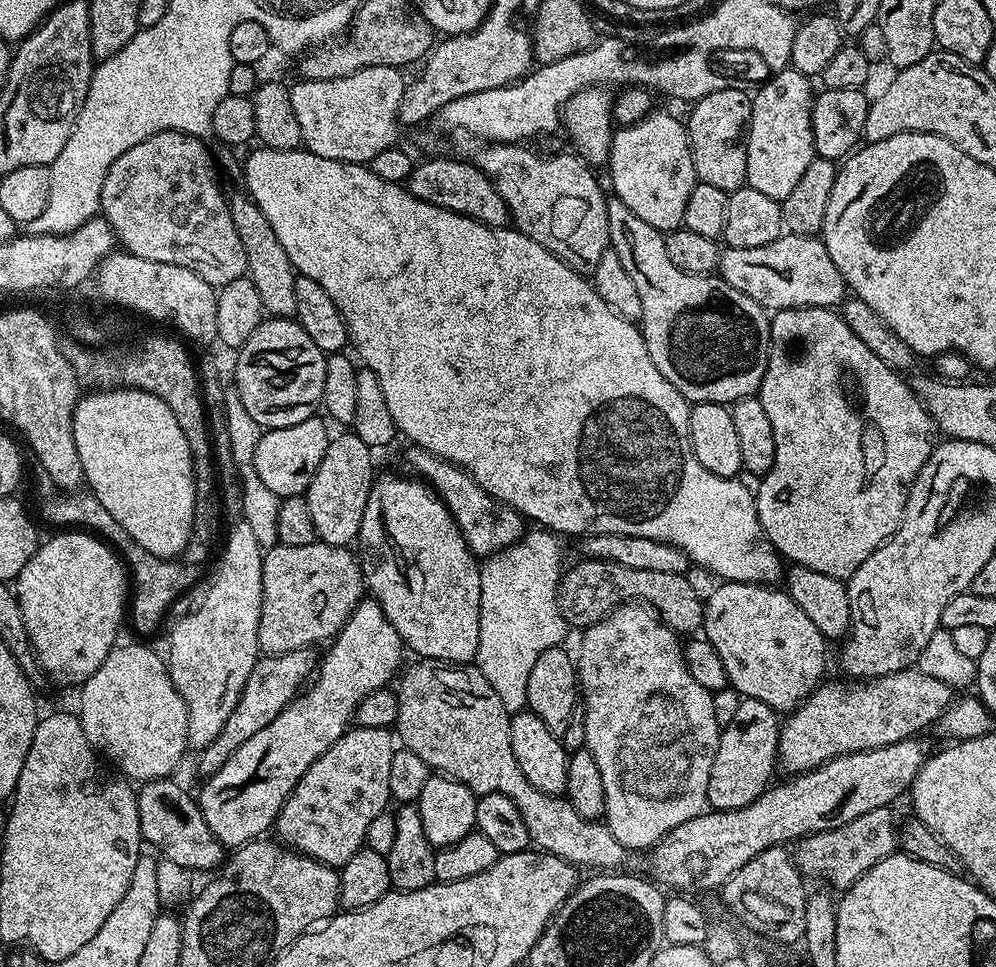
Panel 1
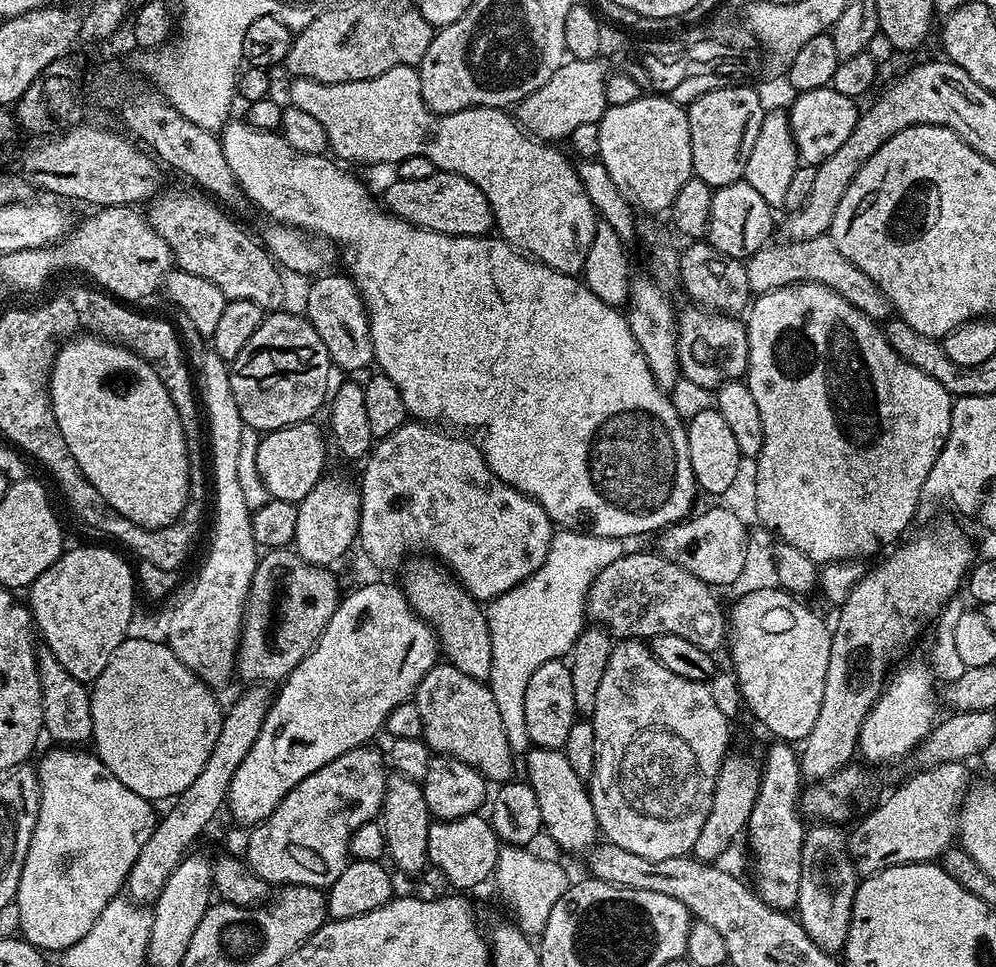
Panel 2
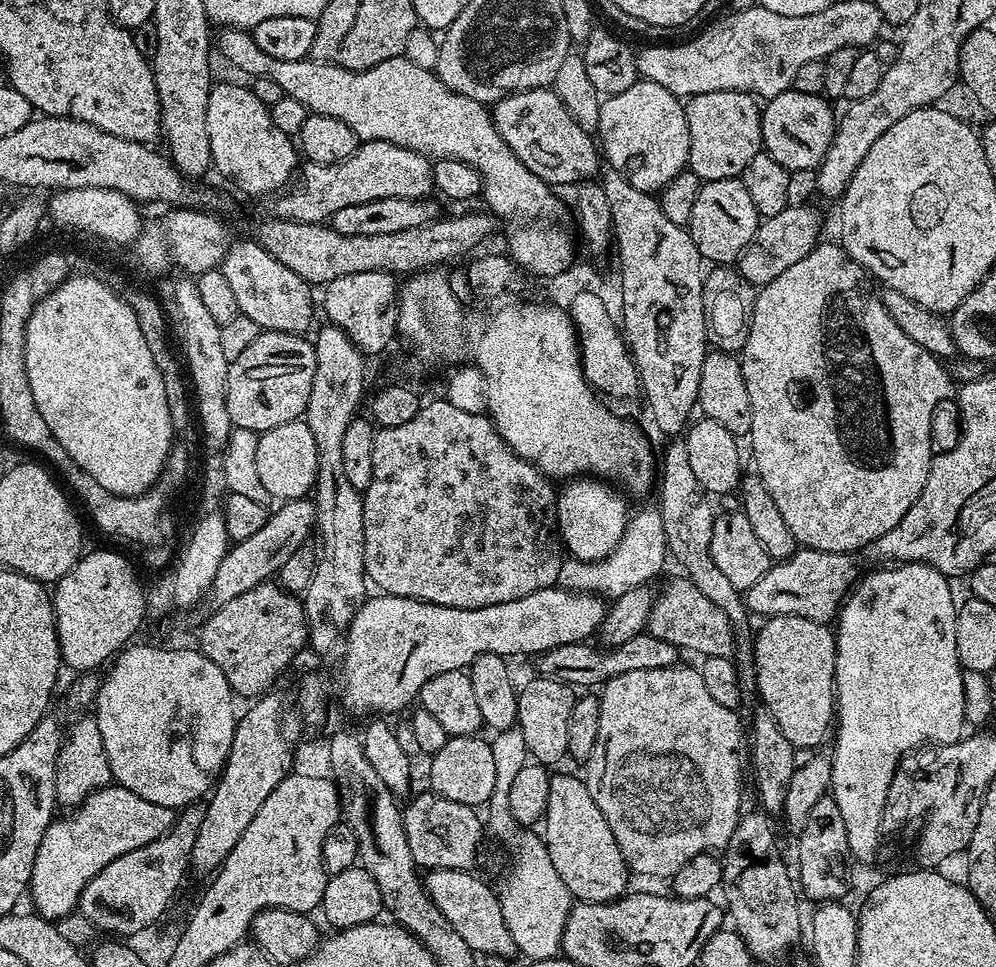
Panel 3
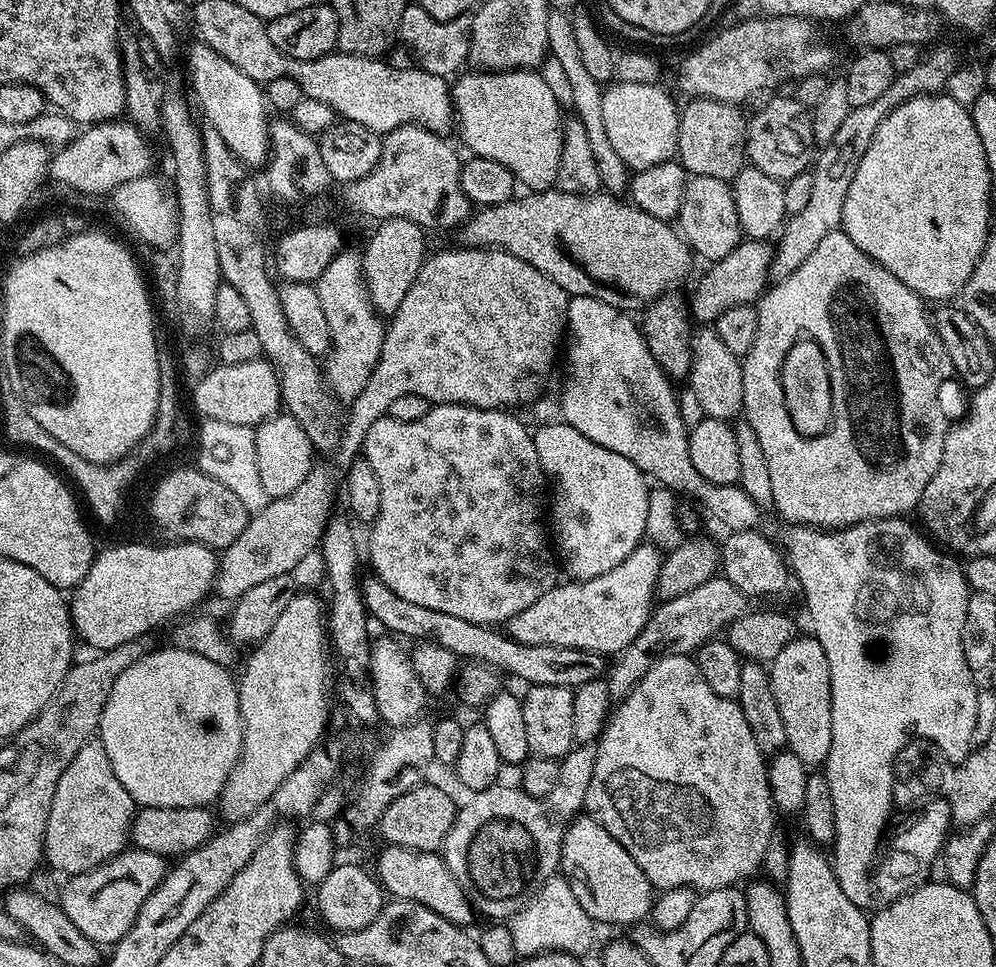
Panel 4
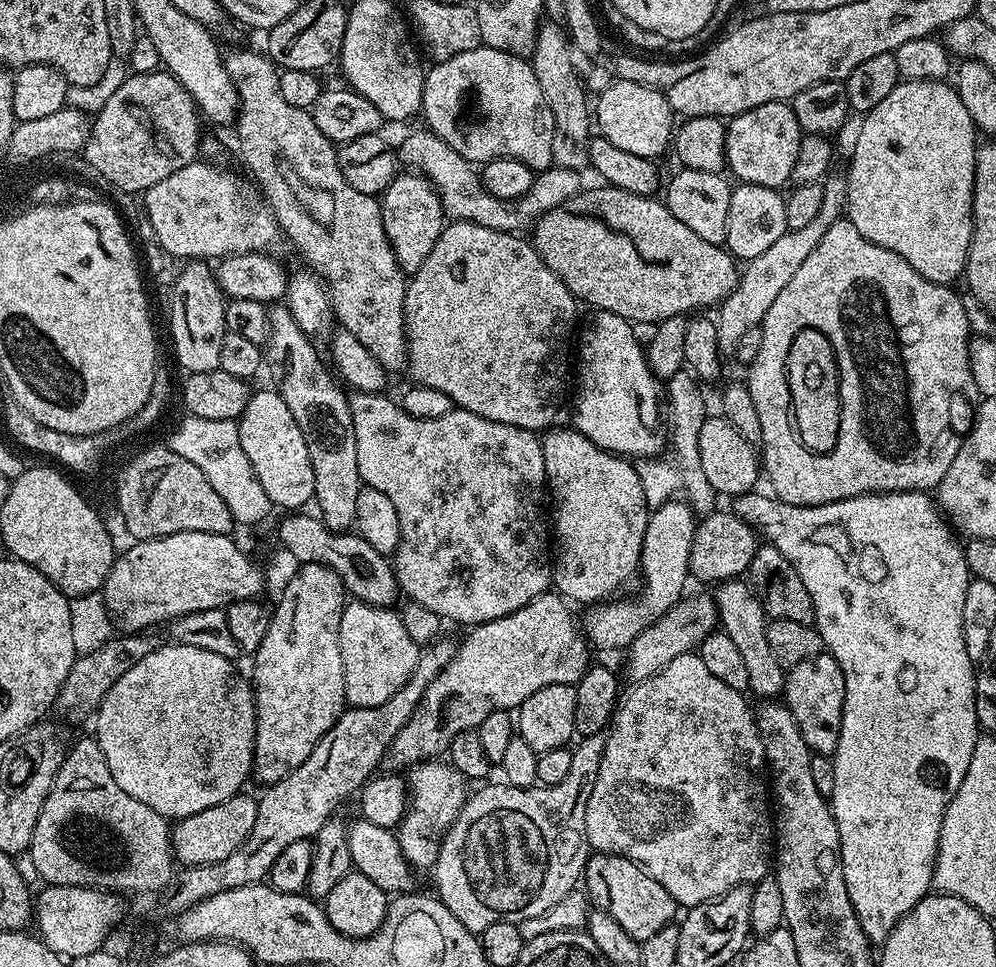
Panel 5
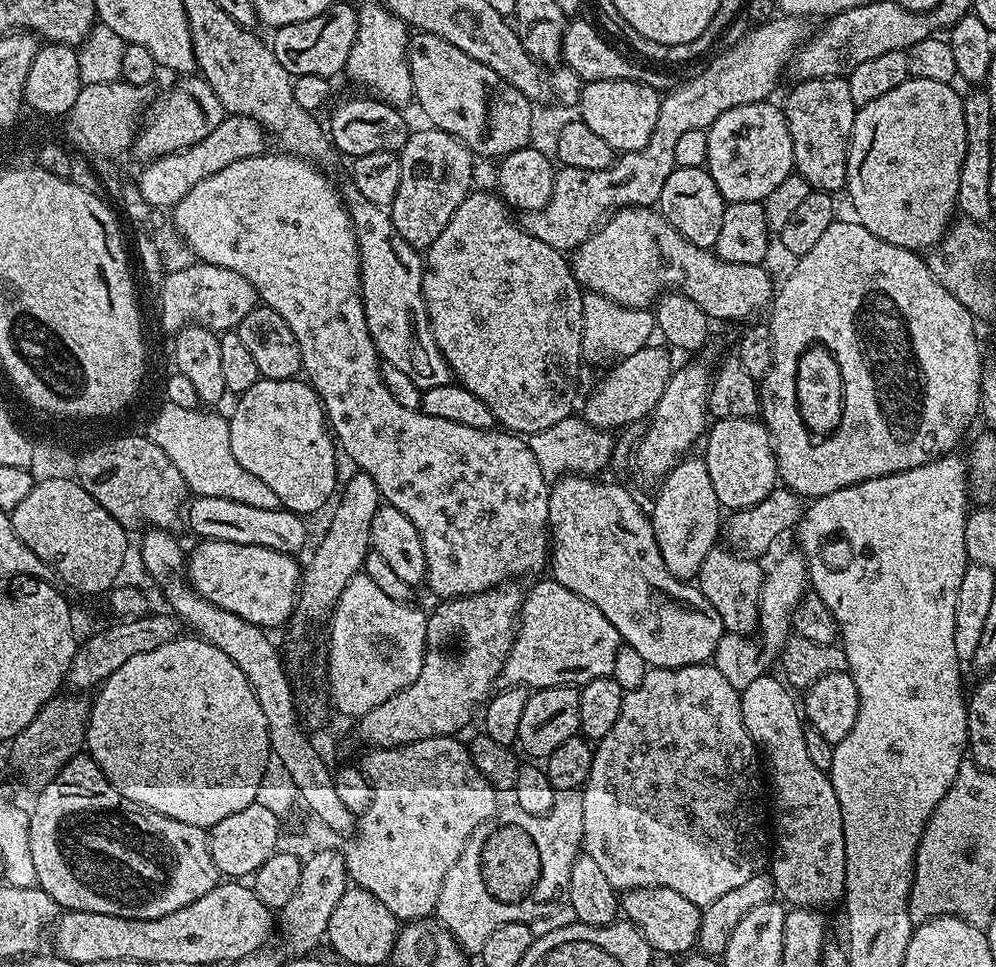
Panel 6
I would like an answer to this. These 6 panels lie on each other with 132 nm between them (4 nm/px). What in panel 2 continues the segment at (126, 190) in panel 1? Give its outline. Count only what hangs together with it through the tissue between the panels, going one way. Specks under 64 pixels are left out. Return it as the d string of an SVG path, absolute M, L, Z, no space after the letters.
M167 188L147 201L146 215L158 238L170 246L175 267L181 272L198 274L198 278L214 282L214 286L222 290L225 301L249 300L265 310L279 309L284 300L285 277L263 243L256 241L255 244L231 220L233 217L205 193Z

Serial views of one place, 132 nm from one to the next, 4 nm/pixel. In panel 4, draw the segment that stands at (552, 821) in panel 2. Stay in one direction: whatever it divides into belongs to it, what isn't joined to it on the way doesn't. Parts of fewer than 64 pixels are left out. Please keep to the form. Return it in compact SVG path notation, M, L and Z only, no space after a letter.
M581 814L568 825L560 855L560 872L578 898L578 904L597 925L636 926L649 919L654 903L651 882L642 874L642 866L630 858L622 842L592 816Z

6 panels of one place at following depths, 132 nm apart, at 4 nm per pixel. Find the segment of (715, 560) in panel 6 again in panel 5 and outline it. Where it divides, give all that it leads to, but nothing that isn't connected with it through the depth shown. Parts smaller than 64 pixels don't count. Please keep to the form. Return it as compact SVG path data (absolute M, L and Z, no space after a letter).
M737 578L734 580L721 580L714 588L714 599L716 602L716 615L719 627L734 642L738 650L738 655L742 658L742 663L746 665L746 676L748 678L748 692L753 697L761 696L759 699L764 702L772 702L784 691L784 678L786 669L780 665L778 658L774 658L774 650L770 650L770 638L766 638L770 618L764 612L764 607L760 604L760 599L756 597L756 591L748 583L747 579Z

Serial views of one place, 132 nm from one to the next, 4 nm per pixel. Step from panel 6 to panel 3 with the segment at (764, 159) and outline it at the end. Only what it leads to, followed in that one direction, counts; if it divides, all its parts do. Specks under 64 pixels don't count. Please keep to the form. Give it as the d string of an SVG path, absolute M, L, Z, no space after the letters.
M795 90L771 97L763 105L760 117L763 151L768 152L774 162L787 168L789 172L819 168L826 150L832 144L838 119L837 113L832 113L827 102L829 103L823 95L802 94Z

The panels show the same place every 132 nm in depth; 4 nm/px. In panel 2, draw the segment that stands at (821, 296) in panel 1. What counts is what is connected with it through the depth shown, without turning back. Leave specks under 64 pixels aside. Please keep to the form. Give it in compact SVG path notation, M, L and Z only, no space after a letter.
M831 235L776 243L759 248L753 256L748 257L744 265L748 286L753 293L769 292L791 284L825 284L830 290L842 294L842 298L846 298L850 306L862 310L862 314L866 314L871 320L883 322L893 315L891 302L886 294L882 294L874 278L870 278L870 274L862 274L862 270L858 270L858 266L854 266L854 262L850 262L850 258L842 254L842 250L834 246Z

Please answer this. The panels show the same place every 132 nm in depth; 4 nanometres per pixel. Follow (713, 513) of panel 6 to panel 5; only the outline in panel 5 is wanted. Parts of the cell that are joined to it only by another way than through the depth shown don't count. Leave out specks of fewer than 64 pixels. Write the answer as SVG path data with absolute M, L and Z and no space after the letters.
M680 498L668 500L649 515L640 555L644 593L637 600L613 598L607 602L593 604L585 611L588 613L582 616L582 631L585 640L593 649L627 649L628 645L634 642L634 638L638 638L643 628L662 618L662 614L666 614L684 599L686 595L684 587L687 586L688 580L690 581L690 558L697 523L696 513Z

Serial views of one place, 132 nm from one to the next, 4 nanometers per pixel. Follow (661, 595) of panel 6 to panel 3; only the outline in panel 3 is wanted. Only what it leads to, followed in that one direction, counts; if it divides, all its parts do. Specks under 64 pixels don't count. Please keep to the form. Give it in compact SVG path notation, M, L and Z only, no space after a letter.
M572 478L569 479L561 488L564 489L559 489L556 497L556 527L563 547L566 549L567 555L578 560L607 560L609 554L619 546L622 534L626 530L626 526L628 525L628 521L630 519L630 511L628 512L627 506L624 505L624 503L626 503L625 497L621 495L621 493L613 487L613 485L595 478Z

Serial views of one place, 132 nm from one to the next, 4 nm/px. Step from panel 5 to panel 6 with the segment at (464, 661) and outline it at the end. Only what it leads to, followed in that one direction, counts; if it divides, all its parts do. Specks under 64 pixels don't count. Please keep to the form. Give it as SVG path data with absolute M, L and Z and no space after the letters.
M545 578L540 580L532 589L527 589L523 597L518 627L514 632L512 649L504 663L502 680L508 686L523 686L529 690L538 688L567 688L569 686L583 686L594 682L594 678L613 675L617 670L616 659L620 656L622 641L618 630L610 626L606 614L598 610L586 598L578 598L574 590L566 590L557 580Z

